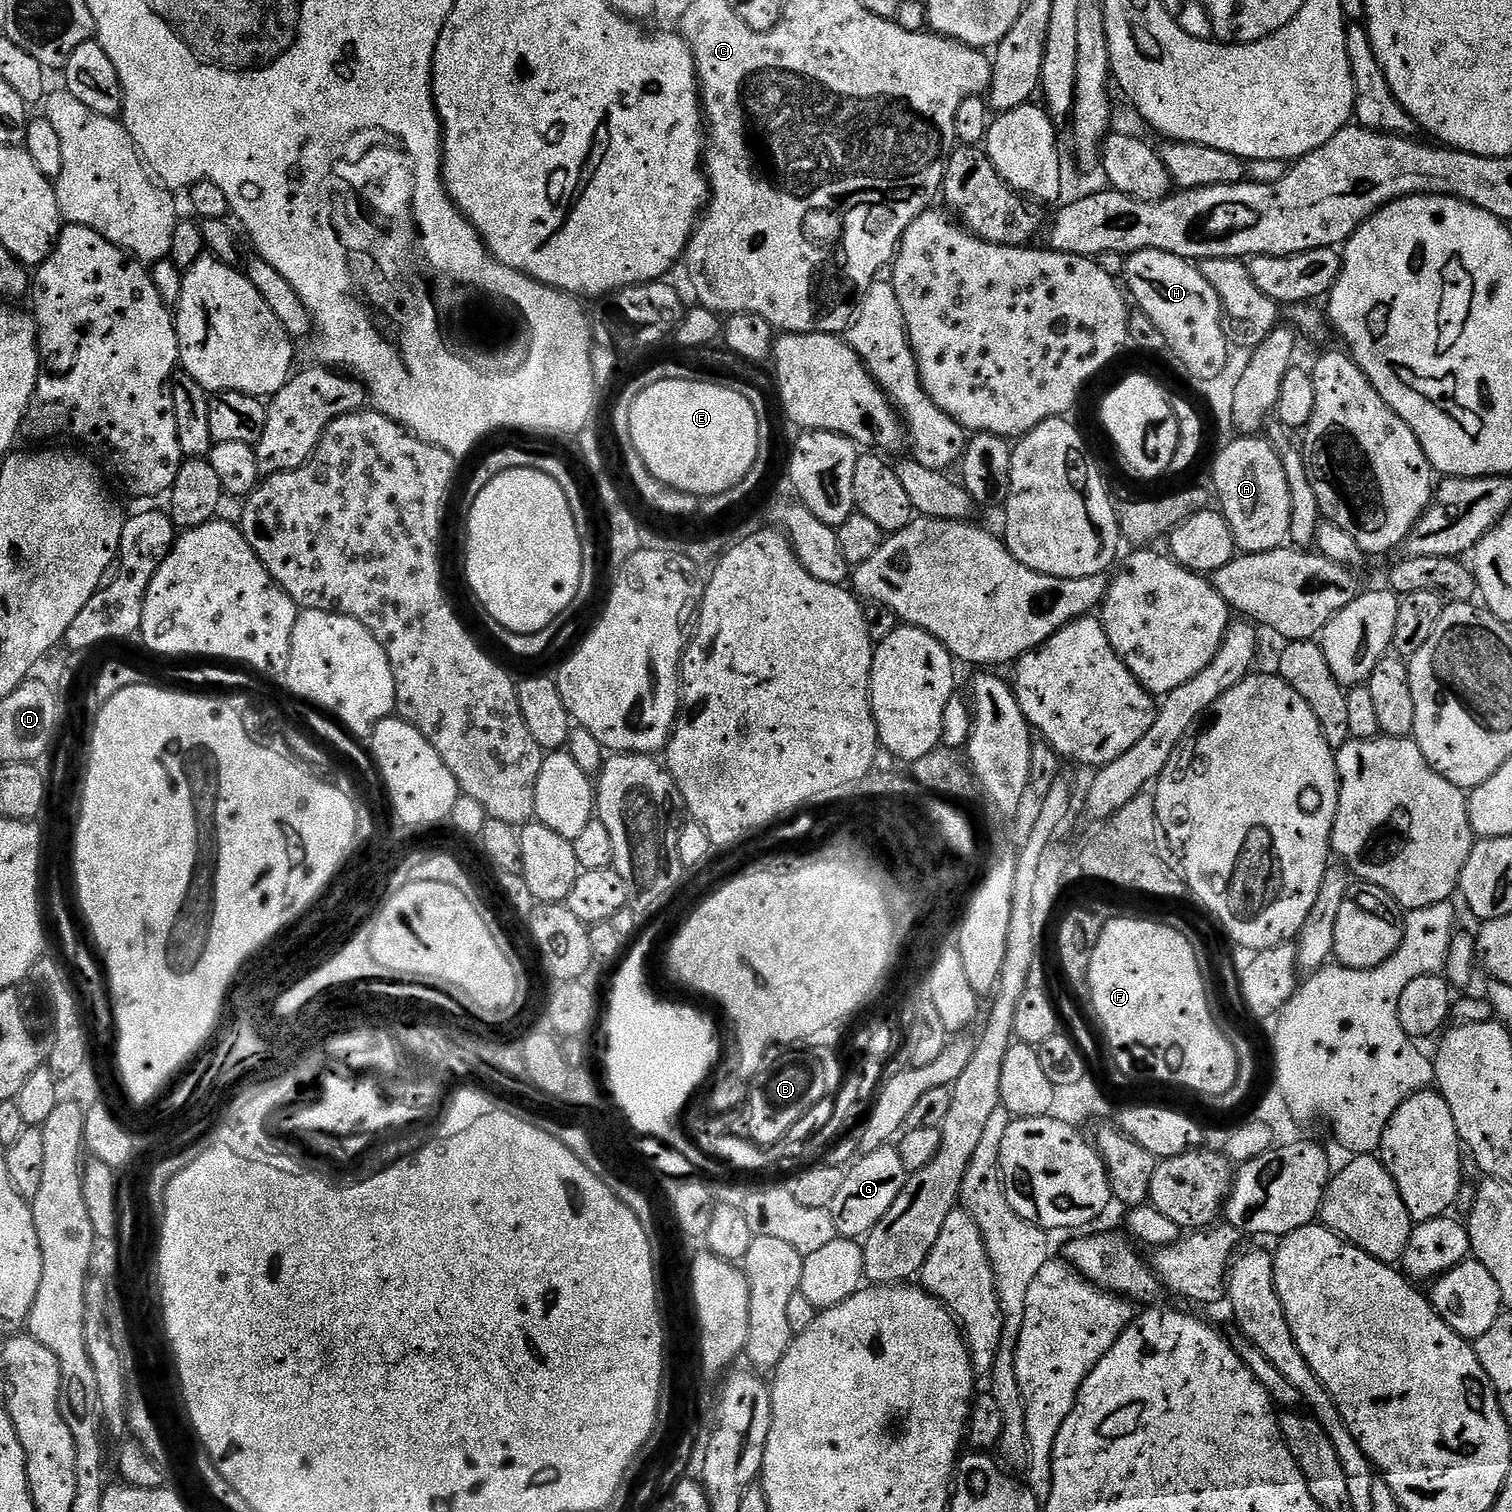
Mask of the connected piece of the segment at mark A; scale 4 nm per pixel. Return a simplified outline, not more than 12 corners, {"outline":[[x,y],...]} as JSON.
{"outline":[[1244,434],[1211,491],[1241,553],[1288,540],[1290,486],[1267,439]]}

